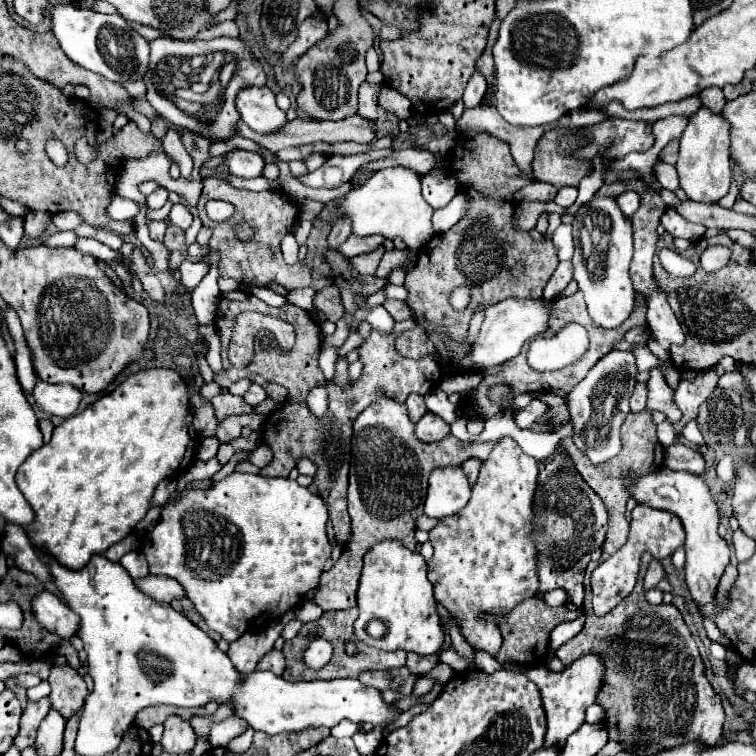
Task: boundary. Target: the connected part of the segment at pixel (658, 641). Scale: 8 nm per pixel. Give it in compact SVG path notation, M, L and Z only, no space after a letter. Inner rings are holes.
M591 561L585 569L585 625L579 635L557 649L557 657L563 665L571 665L581 653L601 653L611 643L611 671L605 671L605 683L597 701L605 709L605 727L609 731L609 741L615 741L615 753L621 749L633 749L633 753L659 753L661 749L671 749L689 741L701 745L715 745L721 739L723 727L723 707L721 699L711 689L705 679L705 667L697 651L695 639L691 637L681 613L673 605L649 605L645 599L643 581L639 579L633 593L619 603L609 615L597 617L591 609L590 578L598 562Z

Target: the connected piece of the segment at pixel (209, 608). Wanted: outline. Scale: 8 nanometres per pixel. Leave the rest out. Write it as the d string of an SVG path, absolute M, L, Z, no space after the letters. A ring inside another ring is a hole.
M233 471L229 477L211 483L209 489L183 489L183 491L177 493L177 497L173 501L169 499L161 507L161 517L155 523L155 527L147 535L143 535L141 553L147 557L149 571L155 573L155 575L167 575L167 577L179 581L183 585L183 589L185 589L185 597L193 603L195 611L205 619L207 627L217 631L225 641L231 643L231 641L239 639L243 633L257 631L257 629L265 627L267 623L283 617L291 607L297 607L297 605L303 603L303 599L305 599L305 595L307 595L307 591L311 587L319 585L323 565L331 557L331 543L329 543L325 525L327 525L327 507L325 507L323 499L313 495L307 487L301 487L297 481L283 479L283 477L263 477L263 475L249 475L249 473ZM215 553L219 553L217 563L213 561Z

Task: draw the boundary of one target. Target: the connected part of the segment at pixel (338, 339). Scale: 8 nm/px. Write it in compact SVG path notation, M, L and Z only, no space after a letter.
M342 317L336 322L335 332L330 336L324 336L323 342L326 342L330 345L334 345L337 347L341 347L348 338L349 334L350 329L346 323L345 318Z

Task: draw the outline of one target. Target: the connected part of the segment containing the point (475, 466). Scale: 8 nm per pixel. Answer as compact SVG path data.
M467 459L463 465L463 471L465 471L465 475L467 475L467 479L469 479L469 483L473 485L475 481L477 481L477 475L479 475L479 467L481 467L481 461L479 459Z

